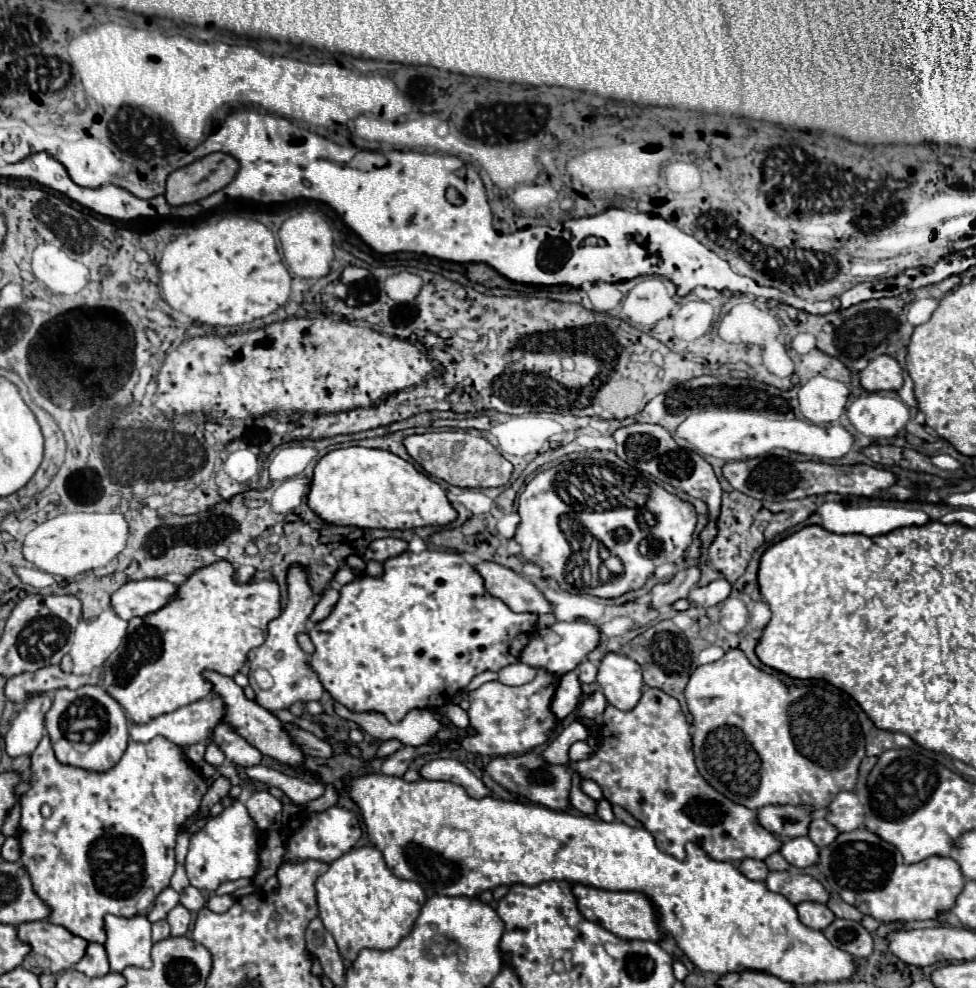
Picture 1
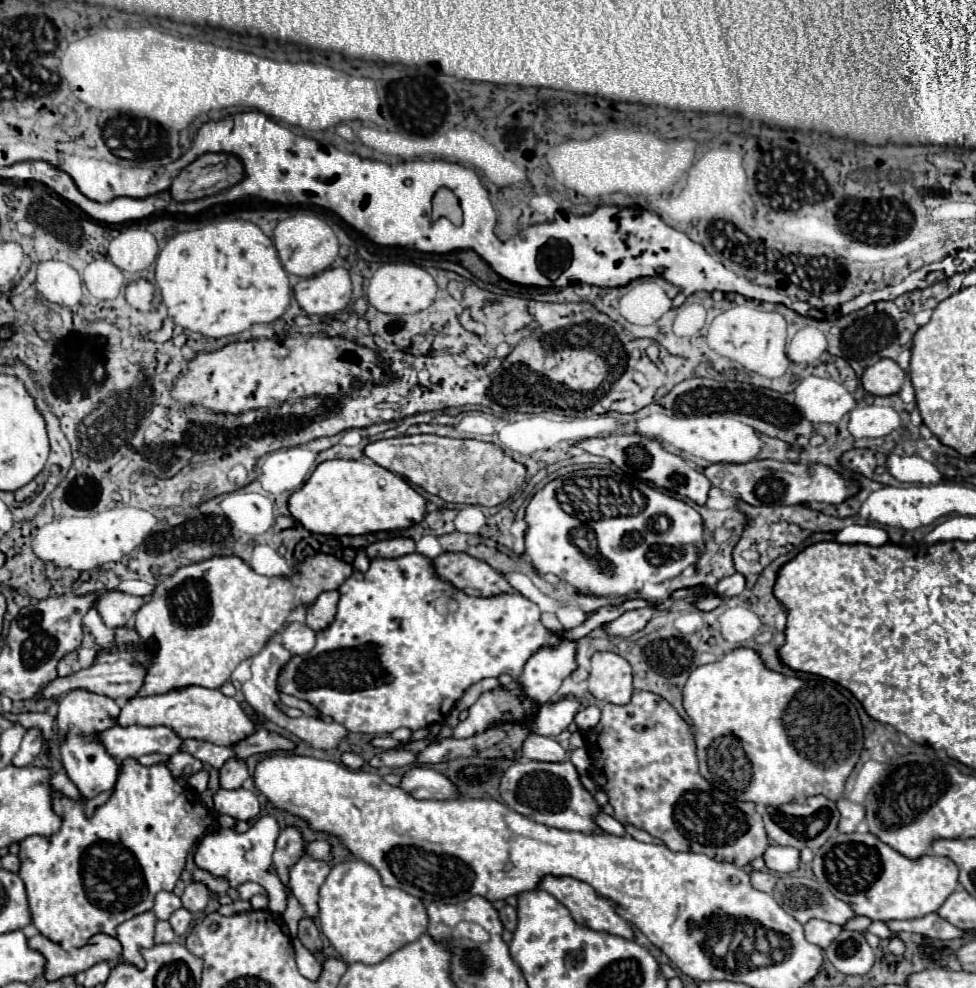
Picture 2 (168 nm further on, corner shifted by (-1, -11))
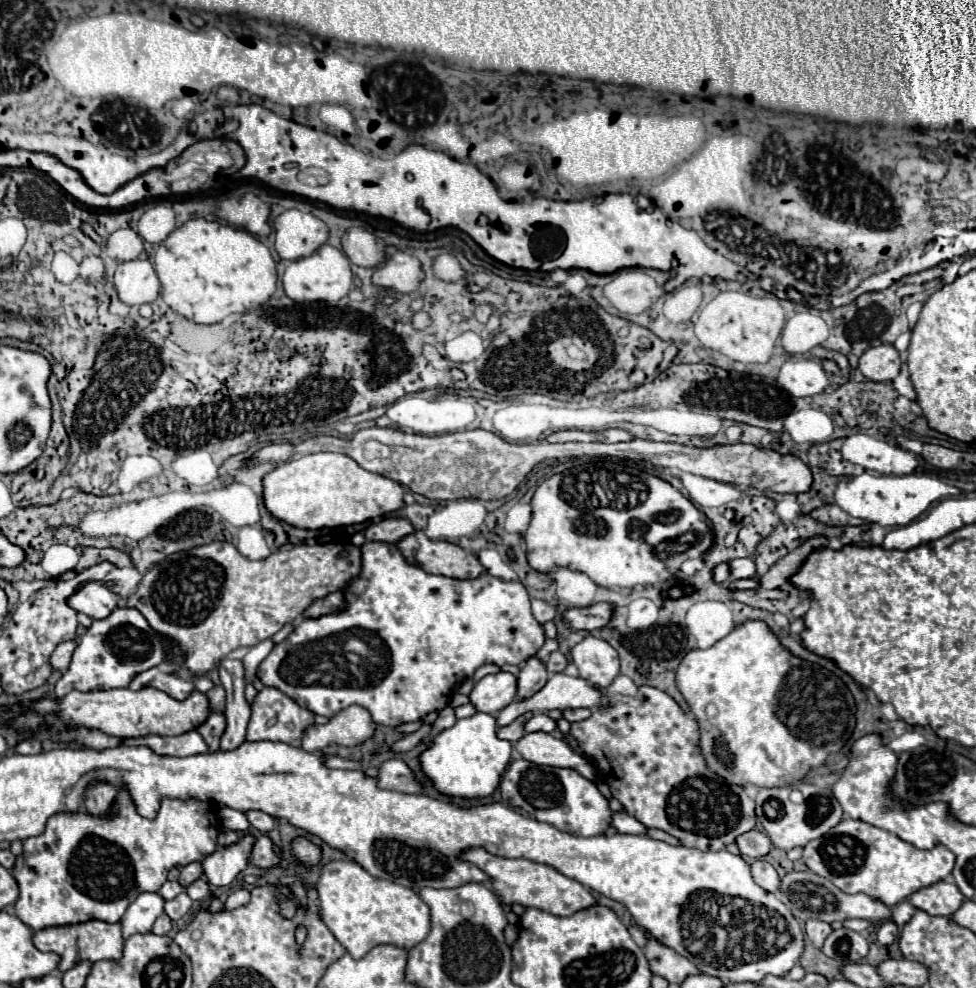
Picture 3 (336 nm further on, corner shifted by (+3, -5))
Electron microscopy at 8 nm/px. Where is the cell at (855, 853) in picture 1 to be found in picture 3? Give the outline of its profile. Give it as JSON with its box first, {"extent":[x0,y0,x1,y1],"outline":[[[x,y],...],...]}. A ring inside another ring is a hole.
{"extent":[803,819,955,907],"outline":[[[843,819],[827,835],[807,843],[803,859],[813,873],[825,877],[841,891],[865,893],[875,901],[883,901],[887,907],[909,899],[911,893],[917,893],[927,885],[947,879],[955,865],[955,855],[943,845],[927,851],[917,849],[885,829],[855,819]]]}

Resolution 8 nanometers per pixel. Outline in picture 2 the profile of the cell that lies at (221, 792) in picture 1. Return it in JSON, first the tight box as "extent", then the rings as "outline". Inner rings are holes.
{"extent":[219,757,249,789],"outline":[[[239,757],[227,759],[225,765],[219,769],[219,779],[221,779],[223,789],[239,789],[247,777],[249,777],[247,763]]]}

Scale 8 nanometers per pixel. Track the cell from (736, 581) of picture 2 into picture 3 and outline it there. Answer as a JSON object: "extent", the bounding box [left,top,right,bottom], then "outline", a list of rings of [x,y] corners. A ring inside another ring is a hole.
{"extent":[729,557,755,579],"outline":[[[747,557],[735,559],[729,563],[729,575],[731,579],[749,579],[755,575],[755,563]]]}

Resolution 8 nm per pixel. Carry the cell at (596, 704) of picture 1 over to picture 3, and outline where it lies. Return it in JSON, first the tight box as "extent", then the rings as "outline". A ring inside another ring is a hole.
{"extent":[563,709,591,723],"outline":[[[565,709],[565,711],[563,711],[563,717],[565,717],[569,723],[585,721],[589,715],[591,715],[591,709]]]}

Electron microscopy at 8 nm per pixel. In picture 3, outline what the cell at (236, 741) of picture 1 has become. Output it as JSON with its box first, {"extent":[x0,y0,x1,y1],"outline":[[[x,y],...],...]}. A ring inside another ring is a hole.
{"extent":[123,731,209,757],"outline":[[[189,731],[179,737],[151,735],[139,739],[125,739],[123,745],[147,745],[159,755],[177,755],[177,757],[189,757],[189,755],[199,755],[209,751],[205,739],[197,731]]]}

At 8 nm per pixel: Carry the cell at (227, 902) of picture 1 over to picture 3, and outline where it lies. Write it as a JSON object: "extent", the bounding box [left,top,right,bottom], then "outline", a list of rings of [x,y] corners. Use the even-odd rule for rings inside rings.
{"extent":[225,889,249,909],"outline":[[[239,889],[239,891],[233,891],[227,901],[225,901],[225,909],[237,909],[241,905],[247,905],[249,903],[249,891],[247,889]]]}

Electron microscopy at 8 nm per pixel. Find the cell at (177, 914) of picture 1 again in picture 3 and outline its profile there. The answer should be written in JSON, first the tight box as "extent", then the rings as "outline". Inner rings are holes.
{"extent":[165,891,191,921],"outline":[[[183,891],[179,897],[165,903],[165,913],[171,917],[171,921],[177,921],[189,911],[189,907],[191,907],[191,897]]]}

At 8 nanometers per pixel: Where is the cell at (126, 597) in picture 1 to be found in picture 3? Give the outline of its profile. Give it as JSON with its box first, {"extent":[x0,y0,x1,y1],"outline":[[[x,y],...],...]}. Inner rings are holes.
{"extent":[67,581,119,619],"outline":[[[91,581],[83,585],[75,595],[71,595],[67,603],[75,611],[85,613],[93,619],[105,619],[117,607],[117,601],[119,601],[119,595],[113,593],[107,585],[99,581]]]}

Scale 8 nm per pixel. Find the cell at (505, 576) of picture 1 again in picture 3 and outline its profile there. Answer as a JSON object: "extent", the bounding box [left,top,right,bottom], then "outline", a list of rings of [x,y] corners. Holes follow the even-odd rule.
{"extent":[397,531,485,579],"outline":[[[415,531],[397,543],[409,563],[419,565],[423,571],[455,579],[475,579],[485,569],[477,555],[467,553],[459,545],[447,541],[431,541],[423,531]]]}

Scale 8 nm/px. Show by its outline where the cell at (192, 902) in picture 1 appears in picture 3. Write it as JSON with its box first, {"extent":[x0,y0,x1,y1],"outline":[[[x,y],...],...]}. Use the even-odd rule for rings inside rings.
{"extent":[179,863,203,889],"outline":[[[189,863],[181,869],[181,875],[179,875],[179,883],[187,889],[193,881],[197,881],[199,877],[203,875],[203,869],[201,869],[201,863]]]}

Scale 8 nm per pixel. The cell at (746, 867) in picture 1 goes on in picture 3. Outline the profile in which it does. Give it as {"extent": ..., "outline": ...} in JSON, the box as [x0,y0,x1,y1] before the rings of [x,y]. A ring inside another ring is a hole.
{"extent":[751,861,779,893],"outline":[[[755,861],[751,865],[751,873],[753,873],[755,883],[759,887],[763,887],[765,891],[775,893],[779,889],[779,875],[777,875],[777,871],[767,861]]]}

